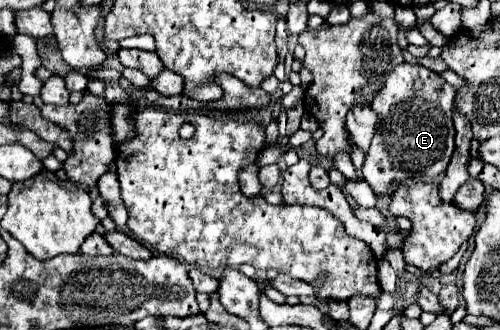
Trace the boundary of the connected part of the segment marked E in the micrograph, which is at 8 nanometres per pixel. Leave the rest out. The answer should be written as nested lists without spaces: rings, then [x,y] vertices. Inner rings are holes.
[[[402,62],[388,76],[372,102],[372,108],[378,114],[378,124],[362,168],[364,180],[378,198],[384,196],[394,182],[422,176],[434,180],[446,170],[454,142],[454,96],[456,90],[440,74],[422,64]]]

